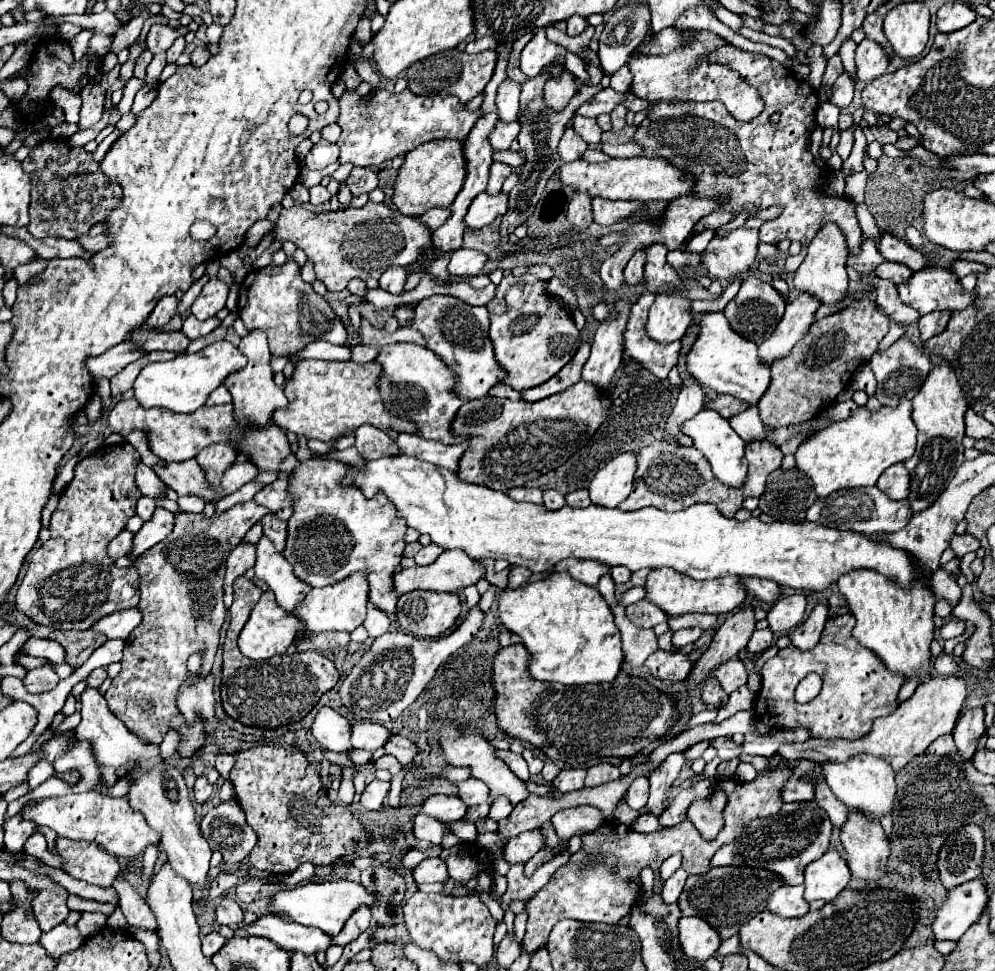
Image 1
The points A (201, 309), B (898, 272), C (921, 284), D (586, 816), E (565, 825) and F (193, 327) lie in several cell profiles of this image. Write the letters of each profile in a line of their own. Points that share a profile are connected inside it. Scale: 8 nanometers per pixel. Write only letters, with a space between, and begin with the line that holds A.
A
B
C
D E
F

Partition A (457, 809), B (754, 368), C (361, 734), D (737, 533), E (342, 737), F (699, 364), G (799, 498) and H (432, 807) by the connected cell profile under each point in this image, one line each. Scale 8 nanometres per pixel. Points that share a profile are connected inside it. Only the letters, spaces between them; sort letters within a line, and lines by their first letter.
A H
B F
C
D
E
G

